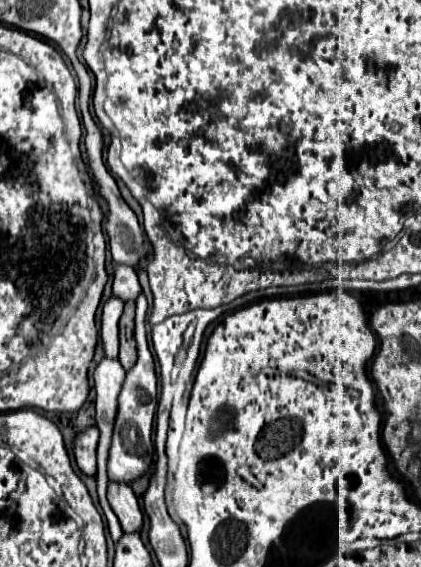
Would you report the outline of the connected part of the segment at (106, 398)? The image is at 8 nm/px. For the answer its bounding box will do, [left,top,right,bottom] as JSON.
[94,357,126,543]

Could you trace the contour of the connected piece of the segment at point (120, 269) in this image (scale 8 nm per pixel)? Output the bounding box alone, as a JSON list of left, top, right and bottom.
[112,265,142,301]

